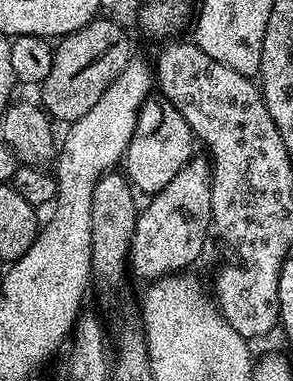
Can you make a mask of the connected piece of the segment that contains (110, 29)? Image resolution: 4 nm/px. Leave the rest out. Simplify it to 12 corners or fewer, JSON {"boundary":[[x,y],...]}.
{"boundary":[[90,20],[54,45],[41,104],[89,114],[133,58],[126,30]]}

